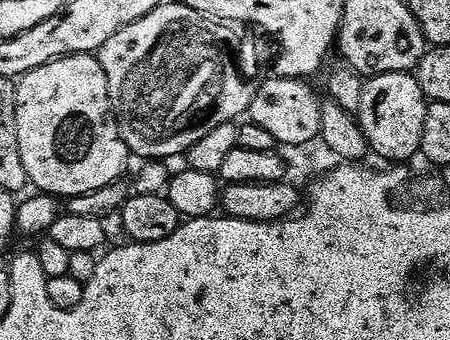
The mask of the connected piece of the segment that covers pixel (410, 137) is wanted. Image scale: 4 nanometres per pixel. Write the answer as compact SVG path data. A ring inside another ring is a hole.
M386 73L370 78L364 84L361 107L357 114L359 126L363 128L365 139L372 154L384 157L387 163L407 163L410 157L418 158L421 153L421 135L425 129L425 115L429 102L421 91L418 76L411 73Z

